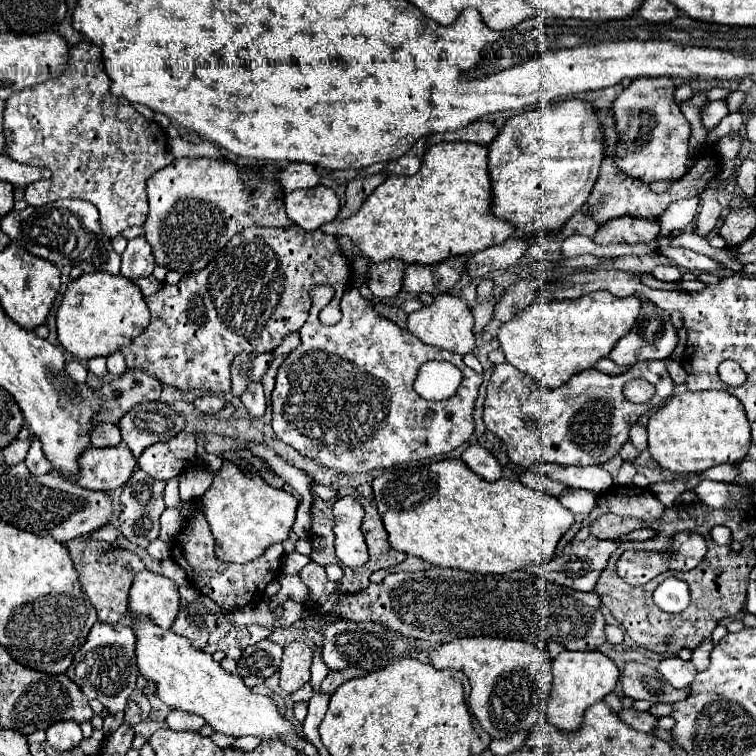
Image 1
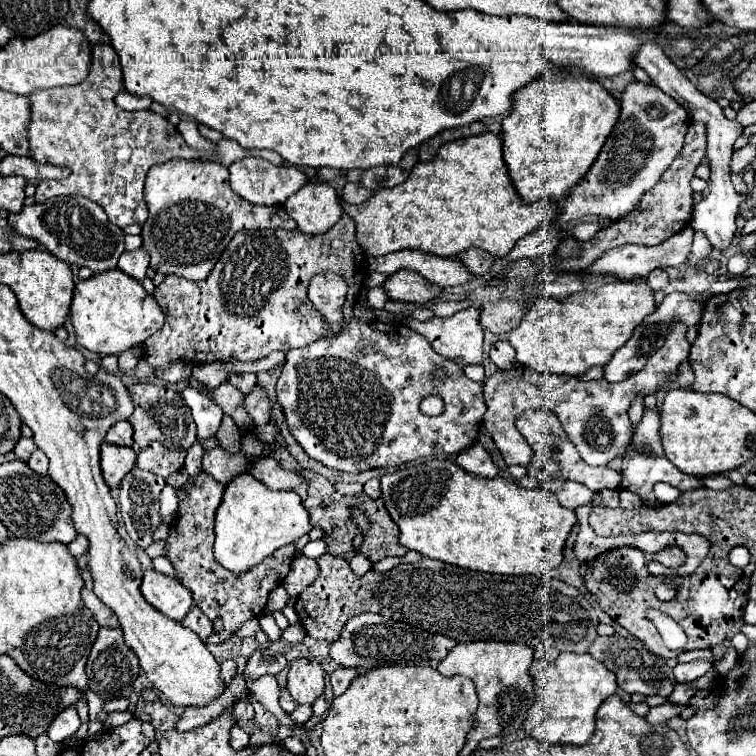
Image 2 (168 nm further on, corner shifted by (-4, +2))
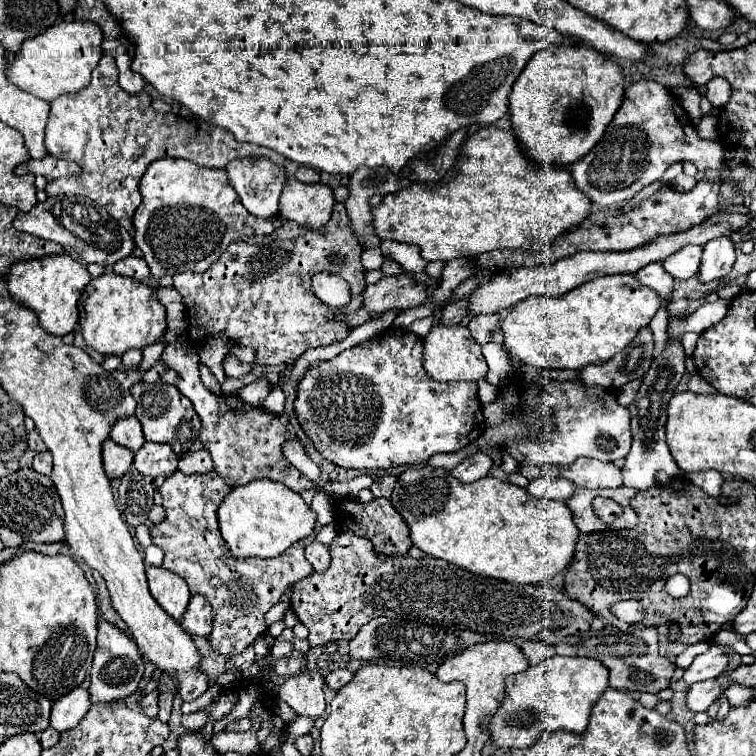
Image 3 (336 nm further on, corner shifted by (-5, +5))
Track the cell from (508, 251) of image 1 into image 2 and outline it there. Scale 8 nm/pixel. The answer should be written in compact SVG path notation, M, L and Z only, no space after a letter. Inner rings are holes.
M633 81L621 93L619 105L621 115L611 135L607 137L601 153L585 177L569 191L569 197L565 197L561 203L561 215L555 225L563 225L585 215L607 217L613 221L625 217L639 205L641 197L655 187L655 183L681 151L687 133L687 111L673 97L655 85Z

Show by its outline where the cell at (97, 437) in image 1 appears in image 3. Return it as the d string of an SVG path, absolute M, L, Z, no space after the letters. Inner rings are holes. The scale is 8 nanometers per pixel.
M130 416L130 418L122 418L114 424L112 432L110 432L110 438L120 444L120 446L126 446L130 448L132 452L136 452L142 444L144 444L144 434L142 434L142 426L138 422L136 416Z

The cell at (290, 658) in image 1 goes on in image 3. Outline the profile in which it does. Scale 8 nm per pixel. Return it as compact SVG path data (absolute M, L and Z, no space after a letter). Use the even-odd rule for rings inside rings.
M304 670L294 678L288 678L278 694L284 702L288 702L300 716L318 718L324 704L324 676L318 670Z

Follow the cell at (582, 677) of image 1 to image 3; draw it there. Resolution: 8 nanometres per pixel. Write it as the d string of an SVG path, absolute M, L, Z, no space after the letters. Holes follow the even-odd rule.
M552 656L526 672L512 674L506 678L508 698L502 702L498 712L488 724L490 740L502 748L528 748L544 732L568 730L582 734L588 726L590 712L602 692L608 688L608 670L594 658L570 658Z

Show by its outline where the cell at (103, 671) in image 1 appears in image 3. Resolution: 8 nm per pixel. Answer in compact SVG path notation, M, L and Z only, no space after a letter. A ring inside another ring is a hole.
M102 616L98 618L98 648L94 654L94 662L92 662L92 672L90 672L90 702L92 704L106 704L118 698L126 698L132 696L138 688L138 682L144 674L144 660L138 654L136 642L122 630L118 630L116 626L112 626L110 622L106 622Z

